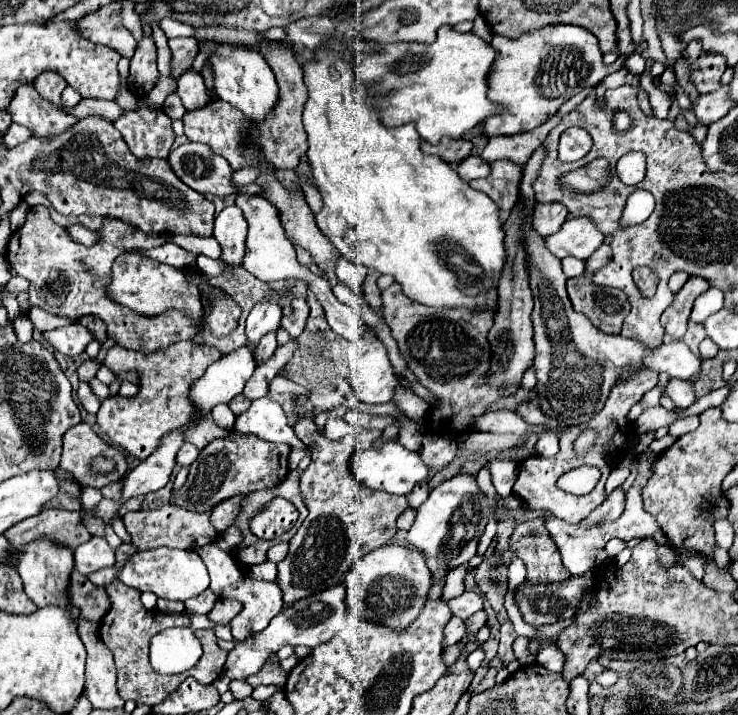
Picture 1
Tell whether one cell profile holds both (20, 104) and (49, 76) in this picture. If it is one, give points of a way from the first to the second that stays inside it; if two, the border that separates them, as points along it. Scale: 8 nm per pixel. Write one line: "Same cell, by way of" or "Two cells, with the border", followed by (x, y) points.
Two cells, with the border (34, 83), (39, 95), (62, 108)

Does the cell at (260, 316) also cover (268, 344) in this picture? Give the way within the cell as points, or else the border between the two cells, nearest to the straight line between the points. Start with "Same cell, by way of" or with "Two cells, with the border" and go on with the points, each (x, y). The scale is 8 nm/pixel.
Two cells, with the border (257, 345), (258, 342), (262, 339), (263, 335), (266, 335), (268, 332), (271, 331), (276, 331)

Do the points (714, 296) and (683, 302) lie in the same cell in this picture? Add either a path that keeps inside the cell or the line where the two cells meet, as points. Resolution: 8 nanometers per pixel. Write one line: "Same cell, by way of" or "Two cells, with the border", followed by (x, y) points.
Two cells, with the border (690, 322), (690, 314), (695, 299), (697, 299), (699, 295), (705, 293), (705, 291), (708, 291), (710, 287)

